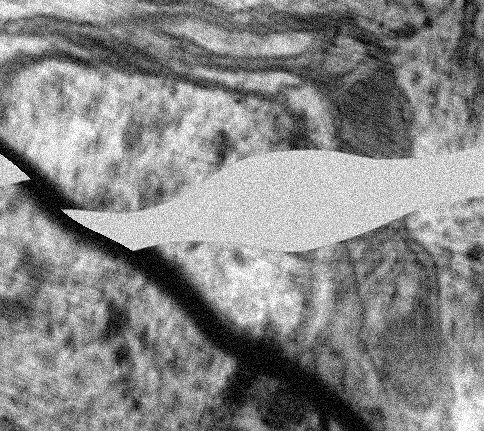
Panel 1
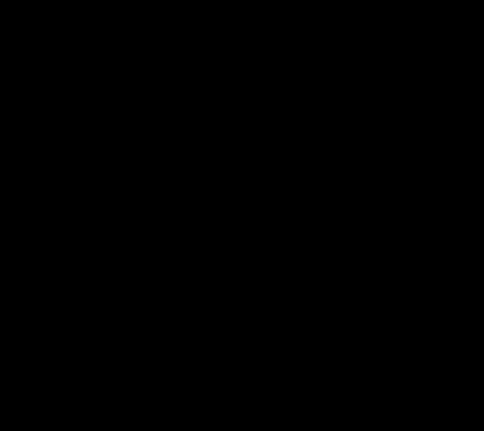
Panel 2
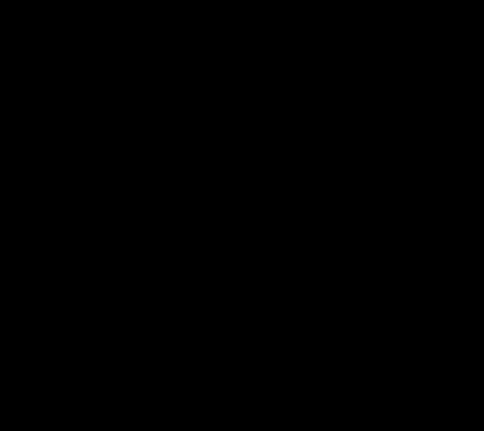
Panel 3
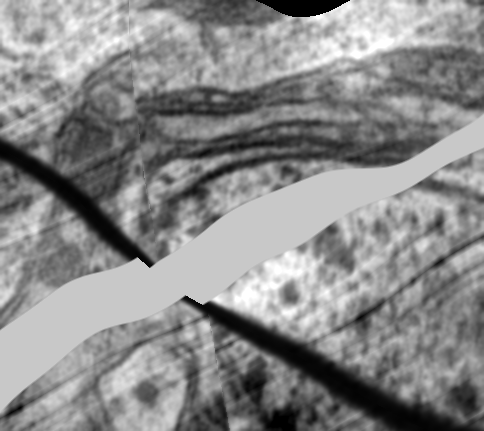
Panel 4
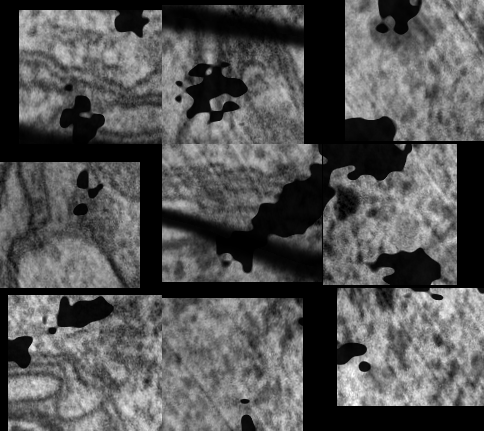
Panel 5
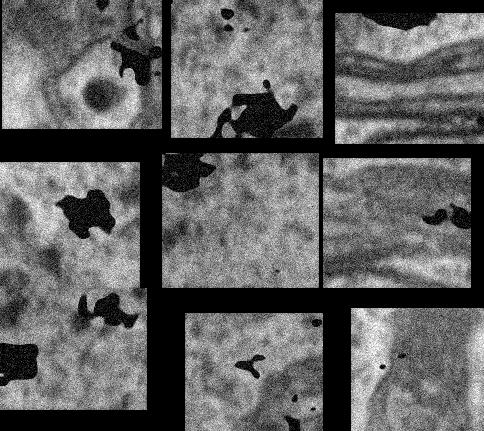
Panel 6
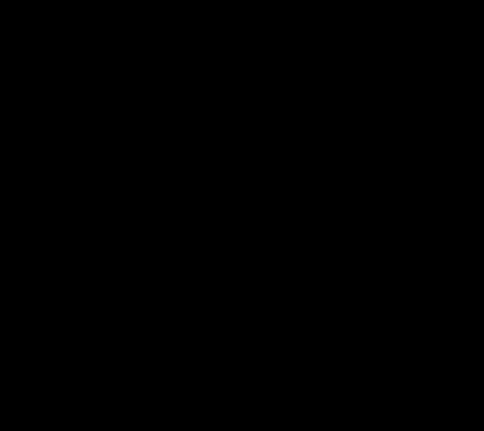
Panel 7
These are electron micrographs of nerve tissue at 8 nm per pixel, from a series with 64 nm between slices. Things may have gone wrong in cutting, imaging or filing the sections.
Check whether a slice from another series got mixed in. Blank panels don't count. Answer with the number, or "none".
none

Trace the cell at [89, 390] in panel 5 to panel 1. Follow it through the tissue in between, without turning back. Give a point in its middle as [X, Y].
[346, 54]

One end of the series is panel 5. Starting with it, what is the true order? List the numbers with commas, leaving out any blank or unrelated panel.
5, 1, 4, 6

